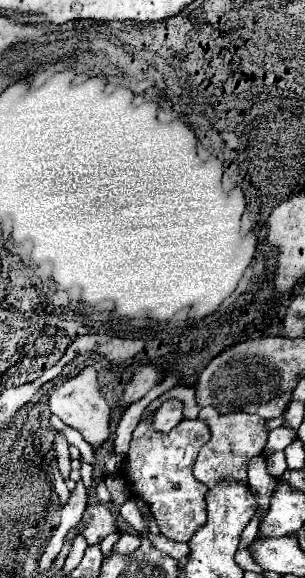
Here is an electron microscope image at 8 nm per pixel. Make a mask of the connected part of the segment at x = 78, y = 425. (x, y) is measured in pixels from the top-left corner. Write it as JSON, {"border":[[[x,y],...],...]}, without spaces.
{"border":[[[84,367],[78,375],[66,379],[62,385],[58,385],[50,393],[46,405],[48,405],[50,413],[58,415],[68,427],[78,429],[94,449],[102,447],[108,441],[108,437],[110,437],[110,407],[100,393],[98,375],[96,375],[94,367]]]}

